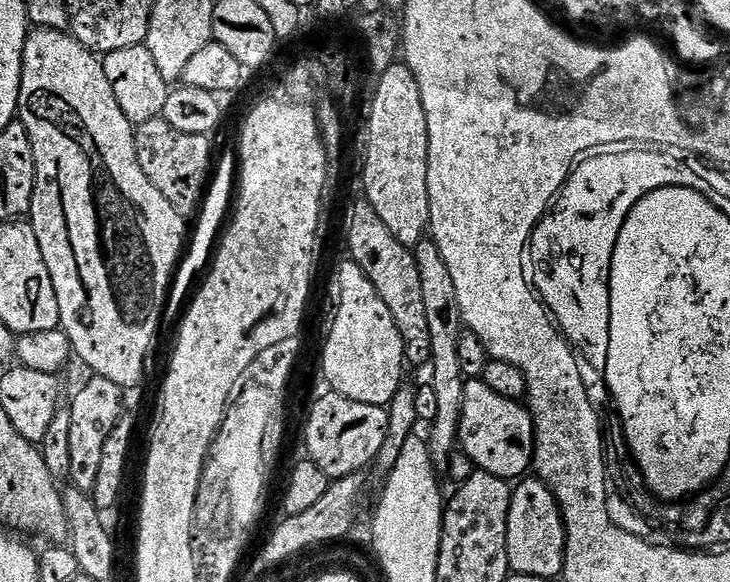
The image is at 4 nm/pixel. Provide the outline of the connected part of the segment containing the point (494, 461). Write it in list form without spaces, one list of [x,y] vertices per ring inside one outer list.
[[[480,376],[472,379],[469,377],[465,381],[462,402],[459,451],[464,451],[476,463],[475,467],[479,471],[488,472],[500,480],[519,481],[533,467],[535,438],[532,428],[529,427],[528,416],[521,412],[520,407],[512,408],[515,401],[505,399],[505,395],[490,388]]]

